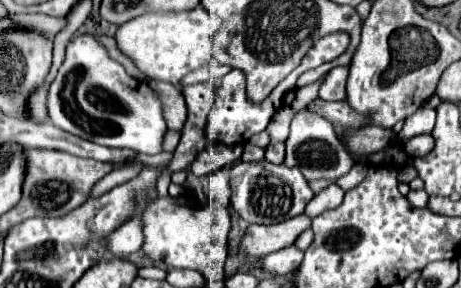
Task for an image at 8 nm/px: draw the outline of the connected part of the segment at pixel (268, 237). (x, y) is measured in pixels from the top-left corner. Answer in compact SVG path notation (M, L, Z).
M300 214L300 218L292 218L292 222L280 222L276 226L250 224L240 240L240 248L250 258L262 258L266 254L292 246L298 234L306 228L310 228L310 218L304 214Z

